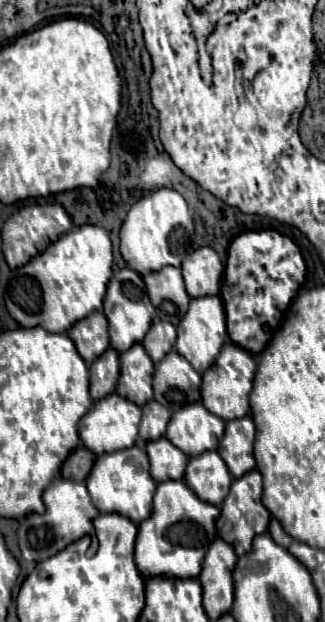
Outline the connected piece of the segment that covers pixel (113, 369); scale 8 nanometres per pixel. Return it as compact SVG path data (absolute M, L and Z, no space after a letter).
M108 348L96 362L90 366L90 396L100 400L116 390L116 378L120 374L118 352Z

